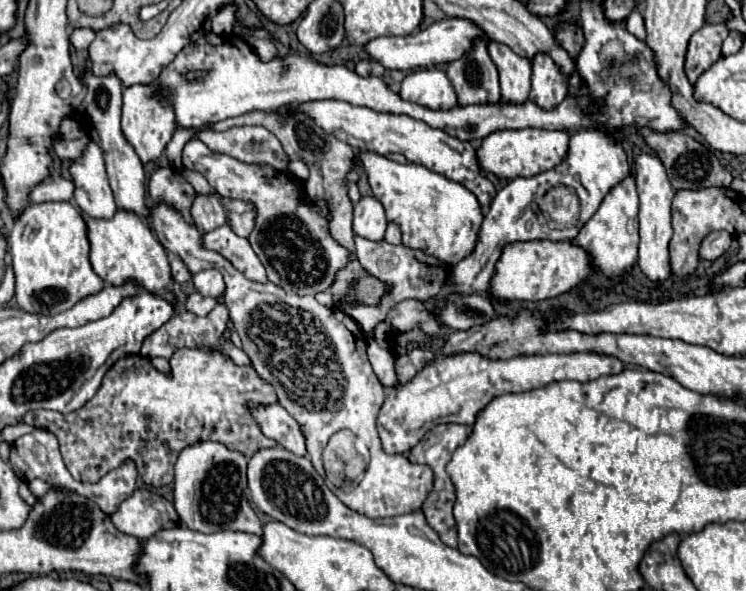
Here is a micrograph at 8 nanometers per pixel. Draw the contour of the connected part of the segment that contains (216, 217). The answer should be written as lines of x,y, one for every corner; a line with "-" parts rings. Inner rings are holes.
196,195
190,215
194,225
200,227
202,233
214,231
226,223
226,211
222,211
222,205
214,195

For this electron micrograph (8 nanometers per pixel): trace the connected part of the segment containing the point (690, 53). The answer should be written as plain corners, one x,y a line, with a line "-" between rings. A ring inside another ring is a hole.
704,25
690,37
684,59
684,71
690,83
694,83
694,79
698,79
702,71
706,71
706,67
722,57
720,47
726,33
726,25

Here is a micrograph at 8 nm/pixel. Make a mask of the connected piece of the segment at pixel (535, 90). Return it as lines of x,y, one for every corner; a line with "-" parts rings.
536,55
532,61
532,91
530,99
548,101
566,97
566,77
560,77
558,67
548,55

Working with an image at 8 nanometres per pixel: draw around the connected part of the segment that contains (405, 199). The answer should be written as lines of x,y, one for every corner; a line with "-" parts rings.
360,151
358,157
366,169
374,197
384,205
386,217
400,225
402,241
408,247
424,249
448,265
470,255
482,223
482,209
466,187
416,163
394,163
372,151

